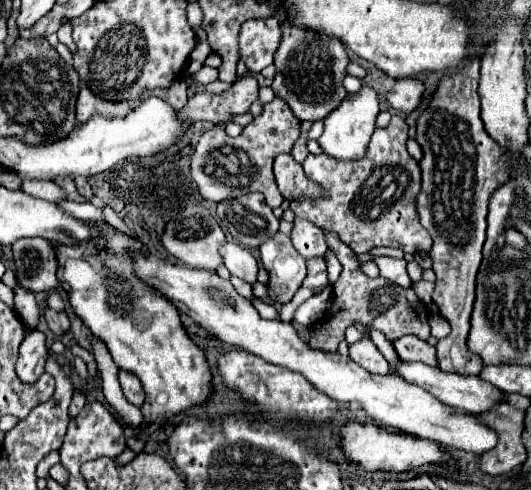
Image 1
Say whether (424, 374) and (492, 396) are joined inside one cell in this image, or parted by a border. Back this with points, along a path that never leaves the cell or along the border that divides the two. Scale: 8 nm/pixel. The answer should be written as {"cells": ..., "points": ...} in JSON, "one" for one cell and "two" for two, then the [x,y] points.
{"cells":"one","points":[[459,385]]}

